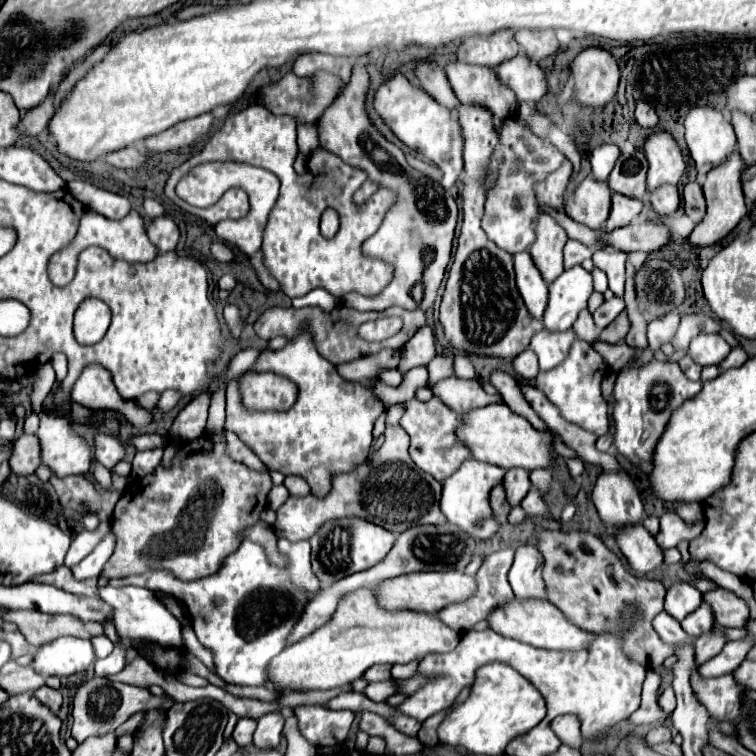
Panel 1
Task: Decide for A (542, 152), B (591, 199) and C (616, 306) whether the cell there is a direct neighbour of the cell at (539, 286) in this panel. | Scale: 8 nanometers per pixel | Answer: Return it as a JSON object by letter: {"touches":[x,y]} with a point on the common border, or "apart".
{"A":{"touches":[520,251]},"B":"apart","C":"apart"}

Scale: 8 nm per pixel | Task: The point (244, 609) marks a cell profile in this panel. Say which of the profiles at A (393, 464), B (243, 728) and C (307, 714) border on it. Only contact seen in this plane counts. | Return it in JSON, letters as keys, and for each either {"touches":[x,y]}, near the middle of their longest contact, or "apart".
{"A":{"touches":[292,541]},"B":"apart","C":"apart"}

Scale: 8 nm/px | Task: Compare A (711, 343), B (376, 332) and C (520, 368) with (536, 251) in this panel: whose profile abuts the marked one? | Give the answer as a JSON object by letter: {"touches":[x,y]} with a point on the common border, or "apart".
{"A":"apart","B":"apart","C":"apart"}

